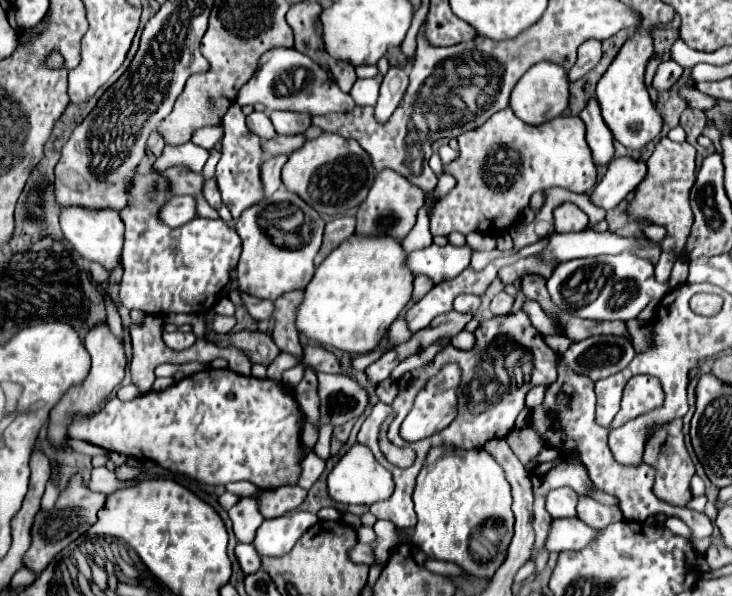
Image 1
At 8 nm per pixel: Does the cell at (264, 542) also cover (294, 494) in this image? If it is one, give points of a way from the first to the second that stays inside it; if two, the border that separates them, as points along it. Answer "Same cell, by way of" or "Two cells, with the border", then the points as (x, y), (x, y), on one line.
Two cells, with the border (265, 519), (279, 518), (280, 516), (289, 515), (290, 512), (293, 512), (294, 510), (298, 509)

